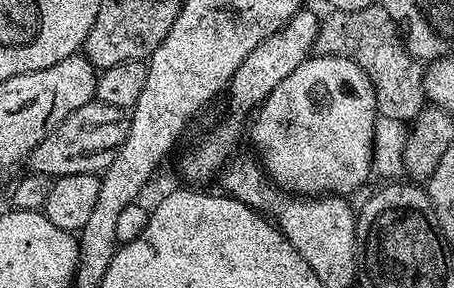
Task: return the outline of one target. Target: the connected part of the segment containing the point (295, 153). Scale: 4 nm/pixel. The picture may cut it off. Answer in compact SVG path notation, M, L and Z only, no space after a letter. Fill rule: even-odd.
M311 55L300 66L296 66L296 70L292 70L292 74L288 74L288 78L284 78L284 82L280 82L280 86L276 86L276 90L272 90L272 94L268 94L268 98L262 107L257 109L253 120L254 125L250 128L250 140L254 143L255 148L253 151L261 163L263 172L285 192L293 192L303 196L325 196L329 194L346 198L351 195L349 192L356 191L370 176L370 167L374 164L374 123L379 123L380 120L378 103L374 97L374 87L371 86L364 70L348 58Z

